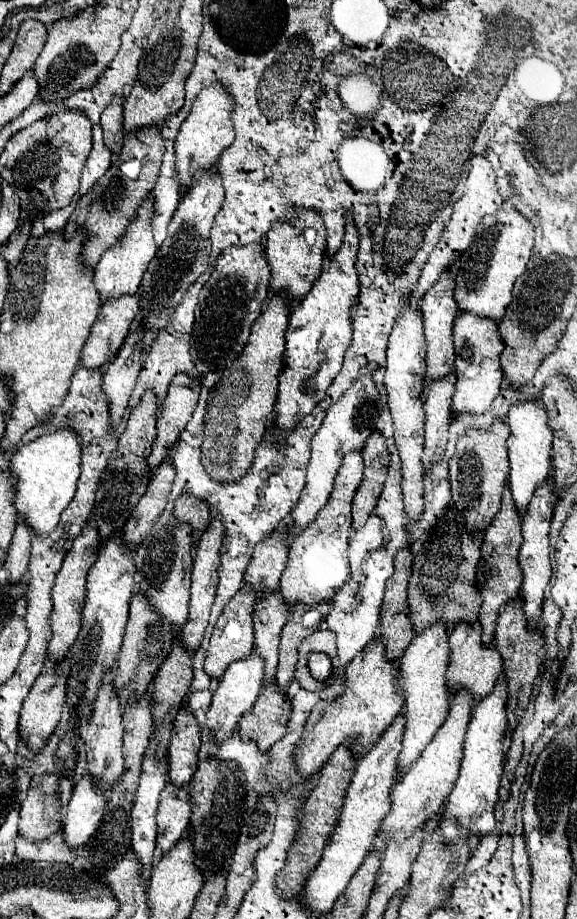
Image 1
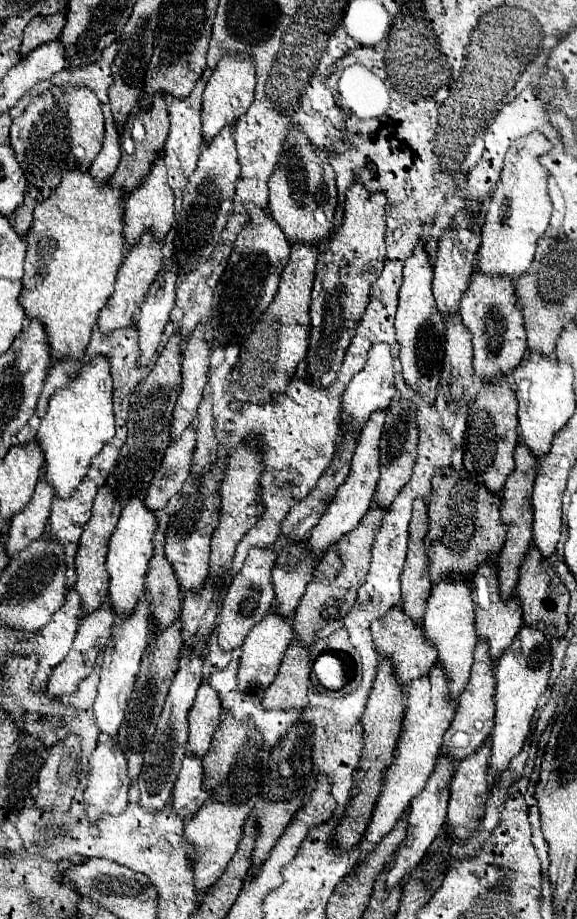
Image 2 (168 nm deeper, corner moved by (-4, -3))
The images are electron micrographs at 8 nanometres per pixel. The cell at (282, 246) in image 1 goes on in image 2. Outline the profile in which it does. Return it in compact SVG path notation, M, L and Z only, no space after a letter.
M290 127L290 135L286 135L286 147L282 149L282 155L278 155L278 167L268 179L268 191L268 209L290 243L322 243L330 235L338 201L336 175L328 163L328 155L318 151L298 127Z

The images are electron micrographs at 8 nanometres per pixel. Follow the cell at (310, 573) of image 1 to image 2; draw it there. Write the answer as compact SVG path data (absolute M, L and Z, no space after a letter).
M376 411L374 415L370 415L370 419L366 421L366 427L360 431L358 435L358 443L356 443L356 451L352 457L352 467L350 467L350 475L346 477L346 481L338 487L336 495L332 497L328 509L324 511L320 523L312 529L310 535L310 547L314 553L324 553L328 551L330 545L334 545L342 535L350 533L360 519L364 517L364 513L370 509L372 505L372 497L374 497L374 487L378 483L378 467L380 467L380 459L378 459L378 439L382 435L382 427L384 427L384 417L388 411Z

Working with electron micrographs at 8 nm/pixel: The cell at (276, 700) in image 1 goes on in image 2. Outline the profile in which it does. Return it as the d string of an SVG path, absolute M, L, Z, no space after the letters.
M294 639L282 659L276 679L264 691L262 705L266 709L304 709L308 705L310 673L310 647Z

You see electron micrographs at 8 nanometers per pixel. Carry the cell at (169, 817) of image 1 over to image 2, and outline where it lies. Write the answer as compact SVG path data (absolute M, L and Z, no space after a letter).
M188 751L188 755L182 761L182 769L172 795L172 807L180 813L182 819L190 819L210 797L208 789L202 787L202 775L202 757Z

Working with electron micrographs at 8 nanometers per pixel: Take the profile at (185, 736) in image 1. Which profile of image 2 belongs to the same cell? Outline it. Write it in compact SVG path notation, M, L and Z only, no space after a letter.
M204 679L188 715L188 723L190 723L188 749L190 751L194 751L196 755L204 755L208 751L212 735L220 723L220 715L224 715L220 697L216 689L212 689L210 679Z

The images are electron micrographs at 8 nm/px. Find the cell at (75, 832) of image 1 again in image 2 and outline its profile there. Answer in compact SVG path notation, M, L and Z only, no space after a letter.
M104 739L98 743L90 757L90 775L88 775L88 789L84 793L86 797L86 815L90 821L96 821L102 817L102 813L122 813L128 805L128 757L122 751L122 747L114 739Z

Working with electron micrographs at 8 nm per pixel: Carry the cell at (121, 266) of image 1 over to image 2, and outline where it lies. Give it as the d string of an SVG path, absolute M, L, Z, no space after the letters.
M160 151L156 161L152 163L148 175L142 179L142 183L136 187L136 191L132 191L130 197L126 199L126 225L124 225L126 245L128 247L136 245L144 231L154 233L156 239L164 239L164 235L170 231L172 223L174 223L174 193L168 185L164 153Z

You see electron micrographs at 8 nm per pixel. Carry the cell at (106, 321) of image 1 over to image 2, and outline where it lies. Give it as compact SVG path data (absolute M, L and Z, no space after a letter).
M142 233L140 241L128 249L120 269L118 269L118 277L116 277L116 289L114 293L110 295L110 299L106 301L106 307L100 311L100 319L98 319L98 327L100 331L114 331L114 329L122 329L122 327L128 327L136 313L138 313L138 307L144 303L146 299L146 293L152 285L152 281L156 279L160 267L162 267L162 243L160 239L154 239L152 233Z

